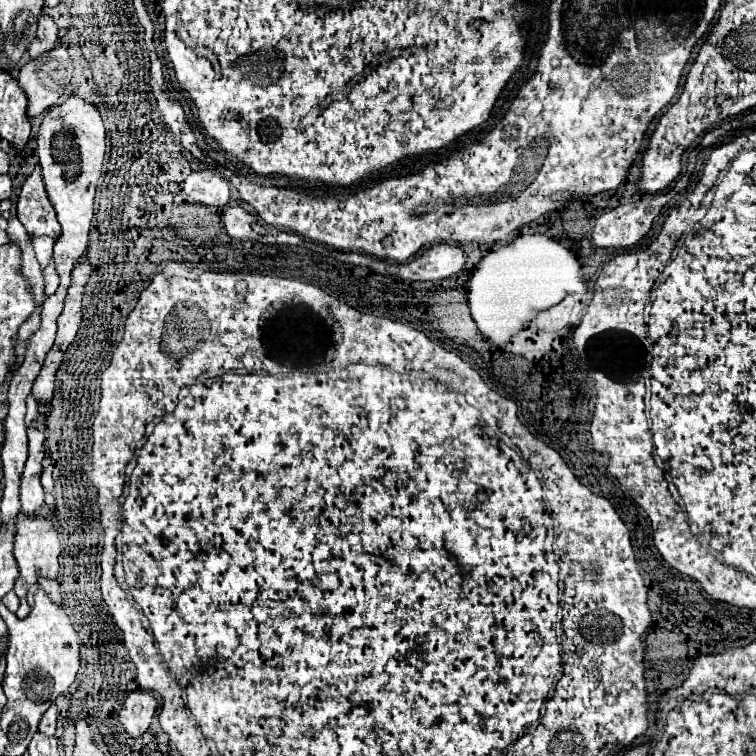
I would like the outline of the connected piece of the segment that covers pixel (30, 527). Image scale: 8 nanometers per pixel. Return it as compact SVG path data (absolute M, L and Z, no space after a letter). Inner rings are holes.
M18 515L16 519L16 539L14 539L14 557L20 569L20 577L16 579L14 591L18 597L26 597L28 587L32 583L36 583L38 577L46 577L46 579L56 579L58 573L58 555L60 555L62 547L58 543L56 537L56 529L52 527L52 523L40 515L34 517L26 517L26 515Z

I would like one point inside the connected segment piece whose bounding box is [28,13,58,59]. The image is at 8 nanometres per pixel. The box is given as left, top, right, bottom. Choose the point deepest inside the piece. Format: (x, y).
(47, 35)

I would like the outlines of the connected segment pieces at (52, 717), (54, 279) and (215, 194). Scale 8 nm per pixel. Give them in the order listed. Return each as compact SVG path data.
M52 705L52 707L42 715L40 733L44 733L44 735L54 735L54 731L56 731L56 707Z
M50 263L50 267L44 271L44 281L46 281L44 293L46 293L46 295L52 295L52 293L56 291L58 283L60 283L60 279L58 279L58 275L56 275L56 269L54 269L54 263Z
M196 171L184 181L186 195L200 205L226 205L230 201L228 183L214 171Z

